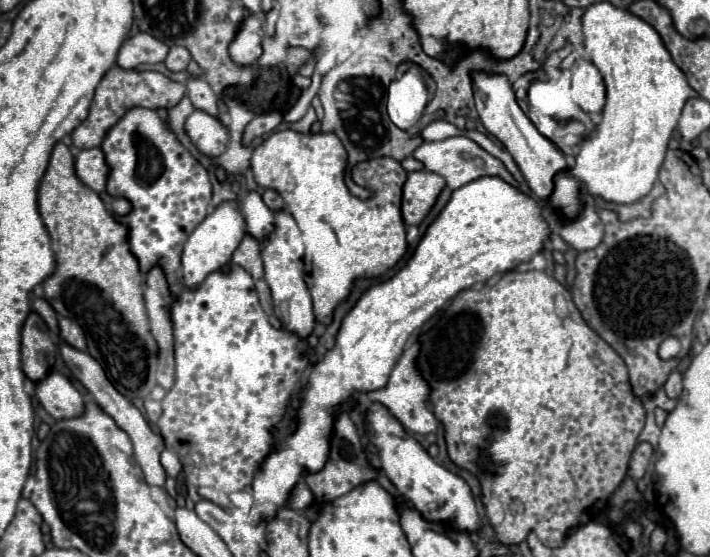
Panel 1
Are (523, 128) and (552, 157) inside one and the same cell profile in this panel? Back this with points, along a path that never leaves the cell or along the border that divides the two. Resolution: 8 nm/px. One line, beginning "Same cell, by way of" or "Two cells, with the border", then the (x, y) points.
Same cell, by way of (540, 144)

